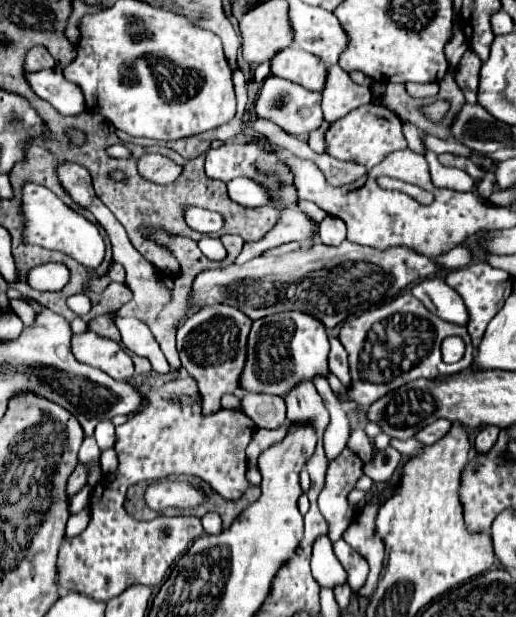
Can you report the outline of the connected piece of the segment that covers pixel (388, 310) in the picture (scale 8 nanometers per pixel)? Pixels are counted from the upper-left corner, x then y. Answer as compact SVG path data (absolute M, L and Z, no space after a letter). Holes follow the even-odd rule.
M404 291L398 299L386 305L364 311L344 321L340 343L348 351L352 389L348 391L348 401L360 407L370 407L376 399L384 397L388 391L412 383L416 379L436 379L442 375L456 375L472 365L472 339L466 327L448 323L434 313L430 313L410 291ZM448 335L460 335L466 343L466 353L456 365L446 365L440 357L440 343Z

